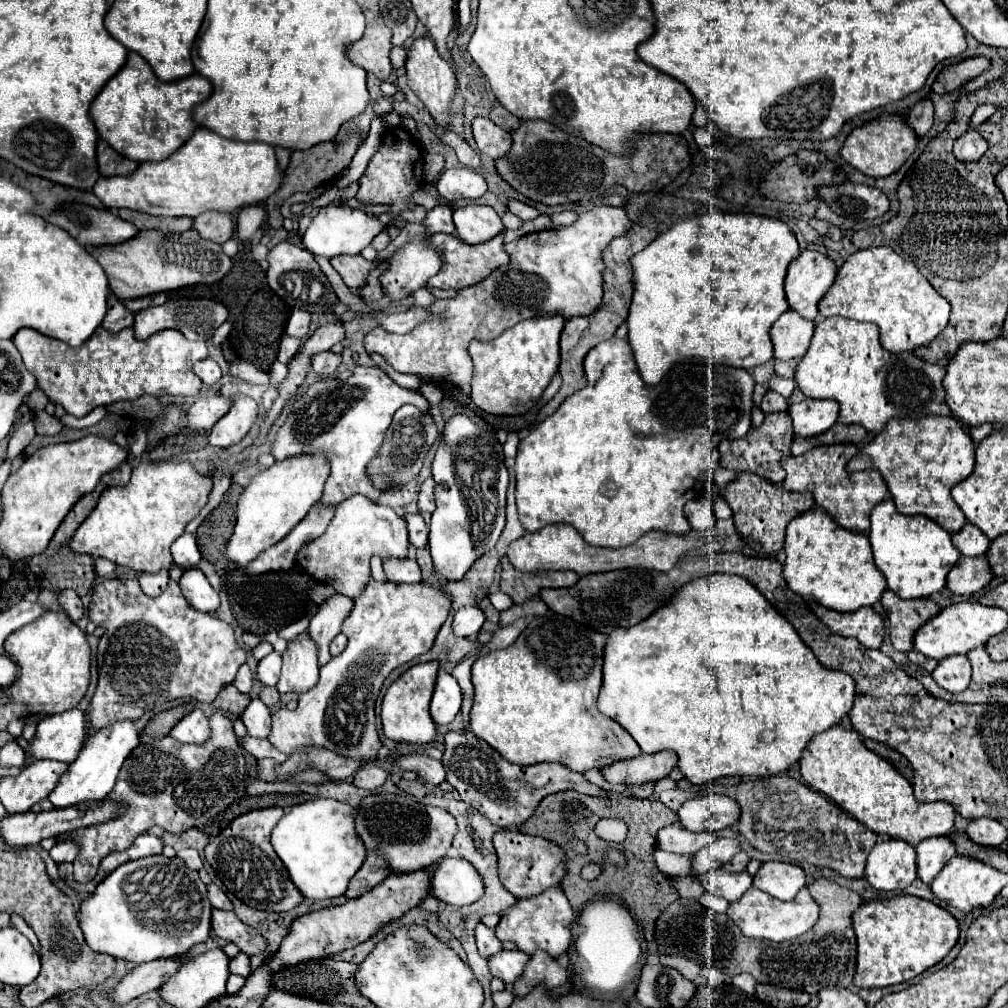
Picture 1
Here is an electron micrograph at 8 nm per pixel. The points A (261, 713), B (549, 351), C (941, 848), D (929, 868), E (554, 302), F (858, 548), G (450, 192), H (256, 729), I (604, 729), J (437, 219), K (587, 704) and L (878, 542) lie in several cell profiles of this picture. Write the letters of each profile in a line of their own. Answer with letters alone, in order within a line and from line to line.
A H
B
C D
E
F
G
I K
J
L

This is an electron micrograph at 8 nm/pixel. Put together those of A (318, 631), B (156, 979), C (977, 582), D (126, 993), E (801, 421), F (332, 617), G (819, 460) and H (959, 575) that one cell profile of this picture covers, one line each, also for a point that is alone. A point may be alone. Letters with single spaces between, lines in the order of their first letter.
A F
B D
C H
E
G

